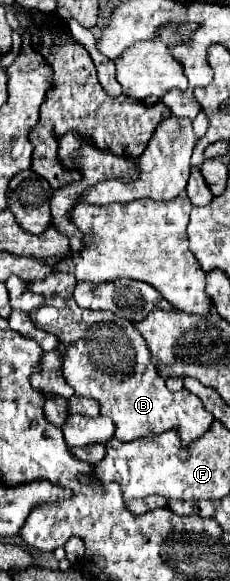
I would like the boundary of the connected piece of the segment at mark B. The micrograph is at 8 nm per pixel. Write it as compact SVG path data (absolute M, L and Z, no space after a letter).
M58 270L52 272L44 282L30 284L30 288L36 294L40 292L46 298L46 304L32 314L32 320L38 328L54 334L60 342L64 342L68 346L62 370L64 370L66 382L76 390L76 396L94 398L100 402L100 406L102 406L100 414L110 416L114 420L118 440L136 440L136 438L150 436L150 434L162 434L166 430L178 430L182 444L186 445L188 444L186 440L194 440L194 438L202 436L214 420L214 416L202 406L202 400L198 400L188 390L170 392L164 384L164 378L158 374L156 366L152 364L150 350L148 350L142 334L134 326L134 322L122 320L112 312L94 312L94 310L80 308L72 298L74 286L76 286L76 278L70 272L58 272Z

